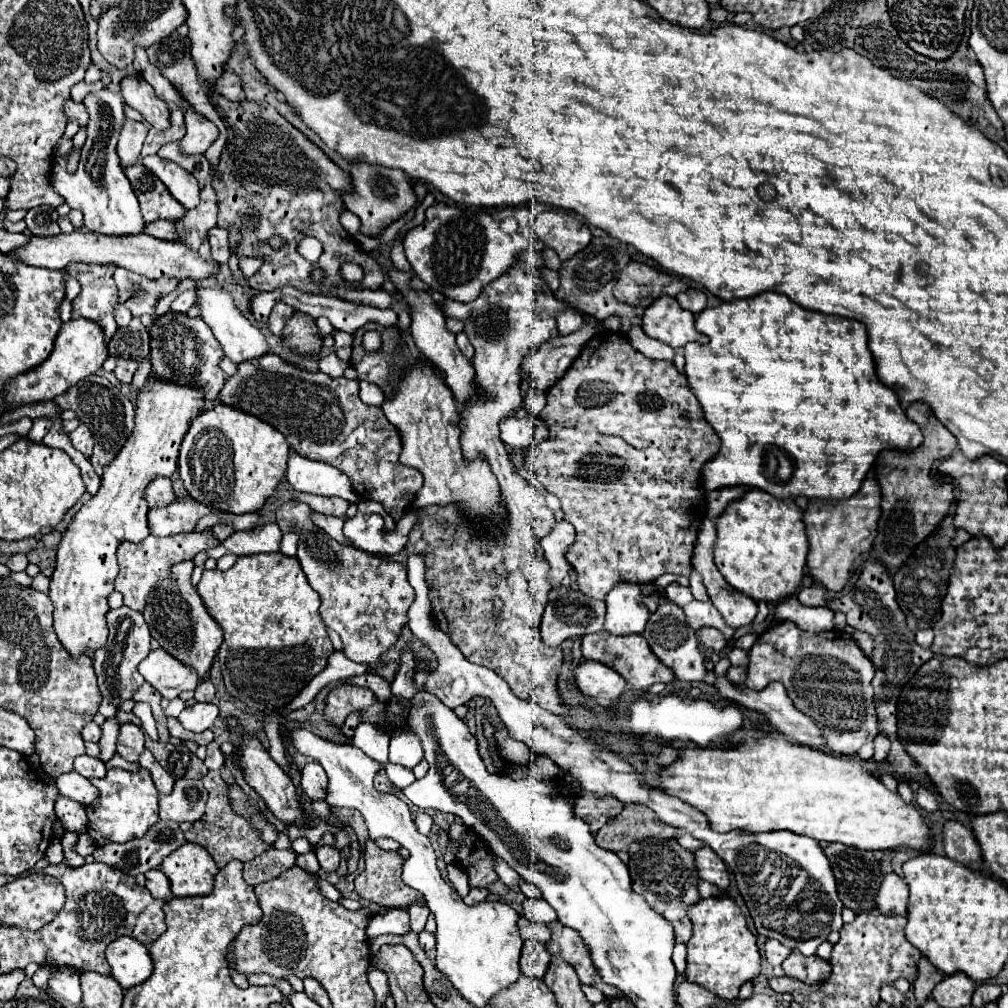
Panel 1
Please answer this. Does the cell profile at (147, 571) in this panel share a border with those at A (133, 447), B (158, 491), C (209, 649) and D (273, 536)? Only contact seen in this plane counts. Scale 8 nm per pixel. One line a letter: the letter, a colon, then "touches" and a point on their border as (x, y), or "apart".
A: touches (116, 557)
B: apart
C: touches (163, 581)
D: touches (213, 546)

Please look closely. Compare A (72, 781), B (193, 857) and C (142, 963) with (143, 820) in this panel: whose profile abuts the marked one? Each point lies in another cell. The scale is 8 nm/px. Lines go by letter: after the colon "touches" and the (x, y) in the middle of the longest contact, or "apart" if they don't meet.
A: touches (97, 791)
B: apart
C: apart

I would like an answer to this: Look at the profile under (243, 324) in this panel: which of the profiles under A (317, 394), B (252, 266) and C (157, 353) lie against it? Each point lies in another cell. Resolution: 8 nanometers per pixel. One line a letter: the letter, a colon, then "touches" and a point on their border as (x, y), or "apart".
A: touches (253, 358)
B: apart
C: touches (212, 333)

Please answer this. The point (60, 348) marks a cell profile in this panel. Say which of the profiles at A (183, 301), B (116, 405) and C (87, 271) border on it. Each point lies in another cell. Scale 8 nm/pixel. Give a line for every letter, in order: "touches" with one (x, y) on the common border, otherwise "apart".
A: apart
B: touches (75, 383)
C: touches (93, 321)

